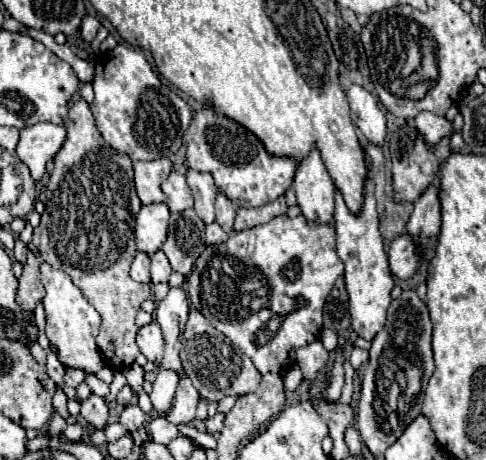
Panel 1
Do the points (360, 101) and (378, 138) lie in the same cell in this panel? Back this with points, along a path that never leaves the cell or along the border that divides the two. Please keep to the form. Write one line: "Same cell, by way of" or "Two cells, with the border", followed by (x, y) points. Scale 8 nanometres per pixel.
Same cell, by way of (370, 120)

